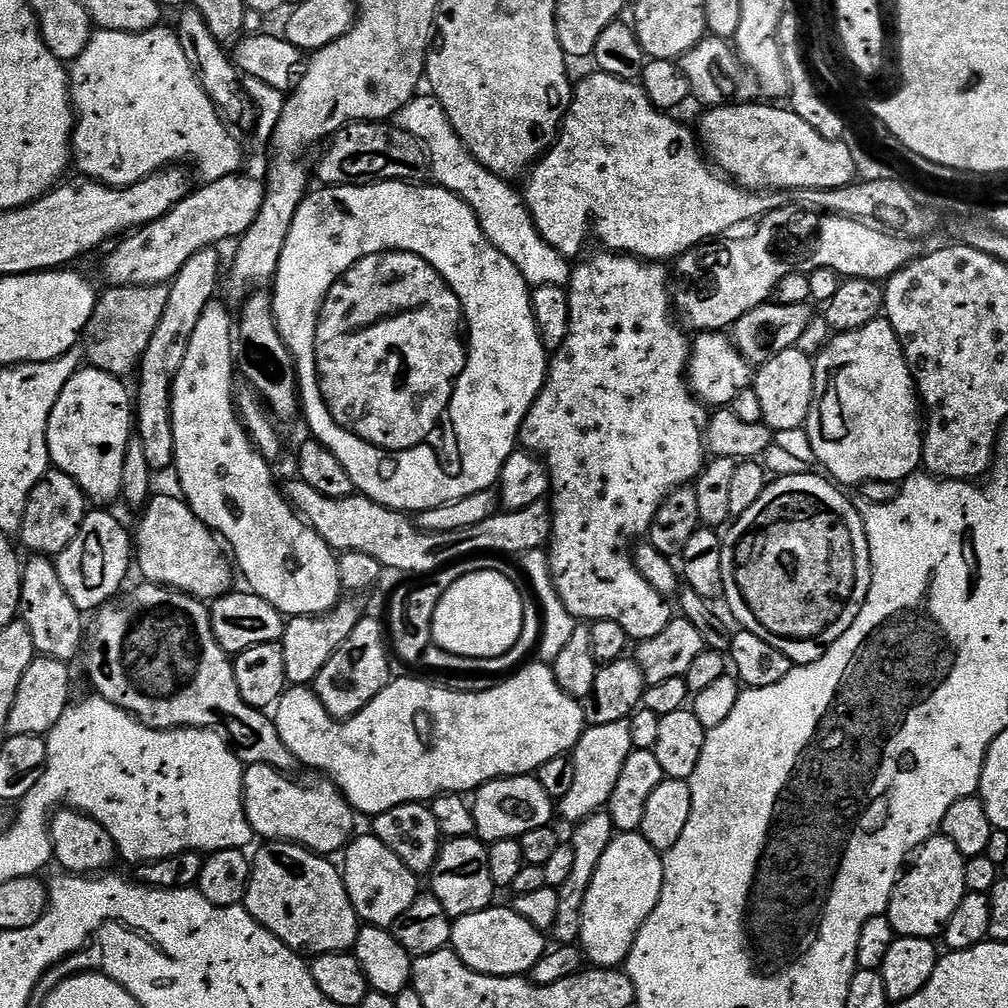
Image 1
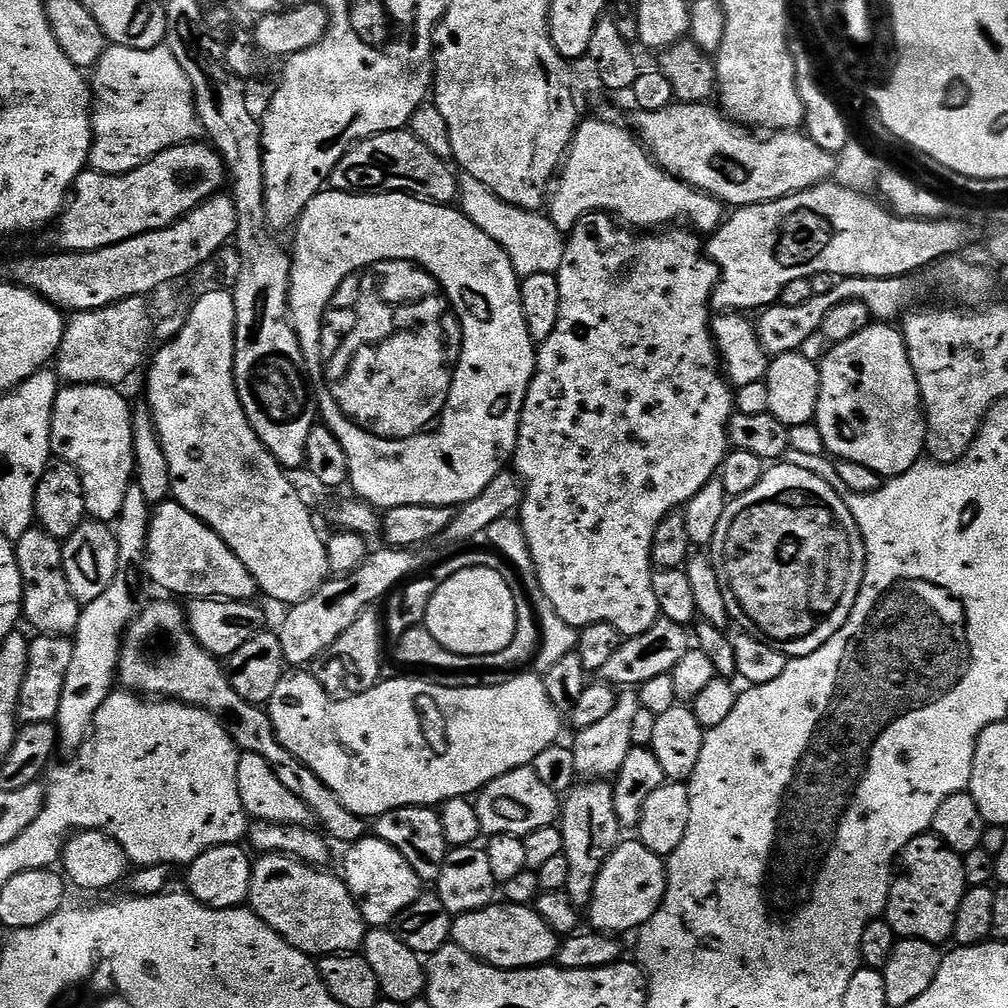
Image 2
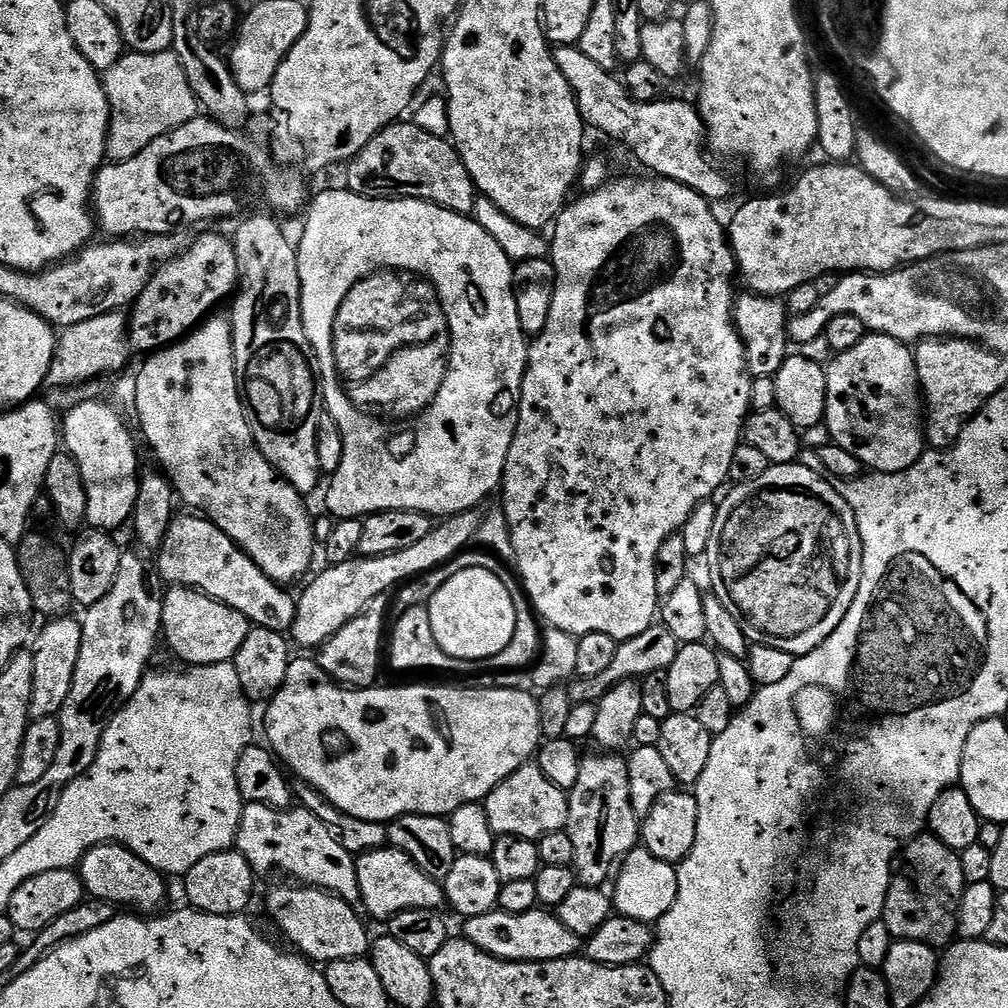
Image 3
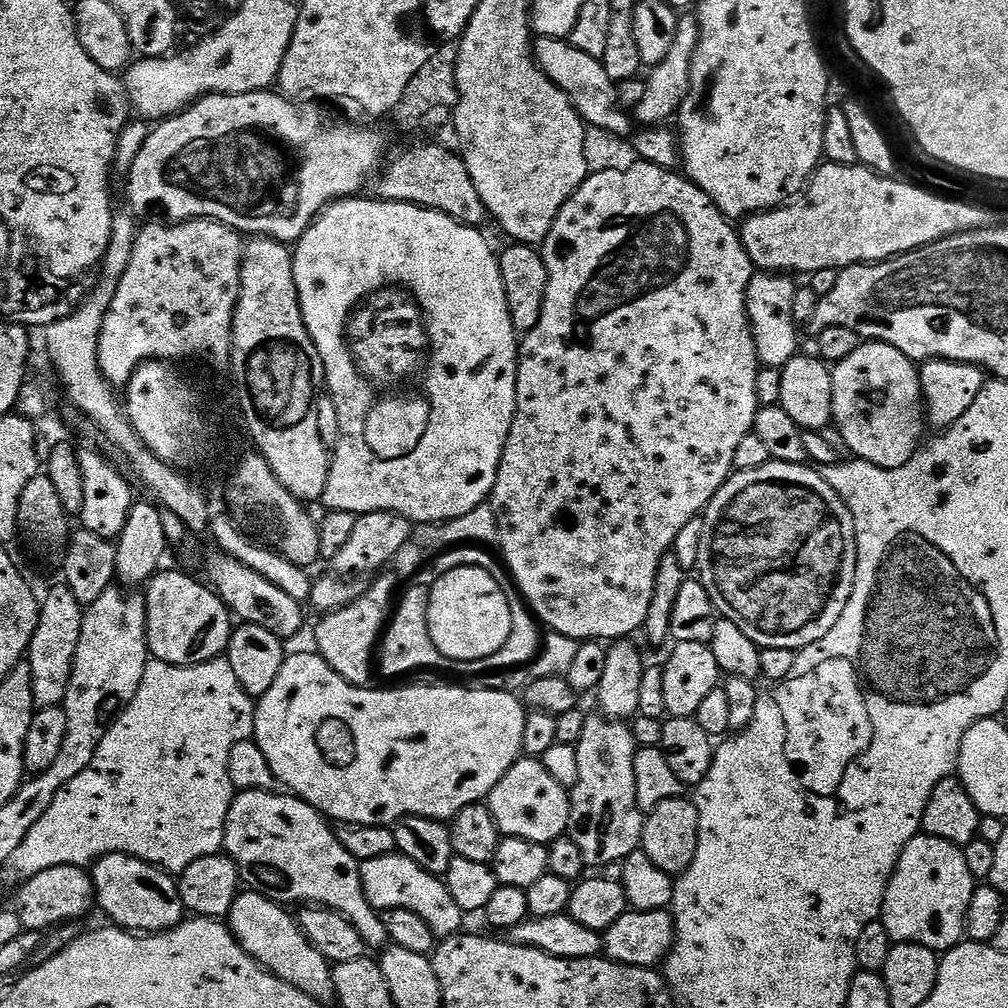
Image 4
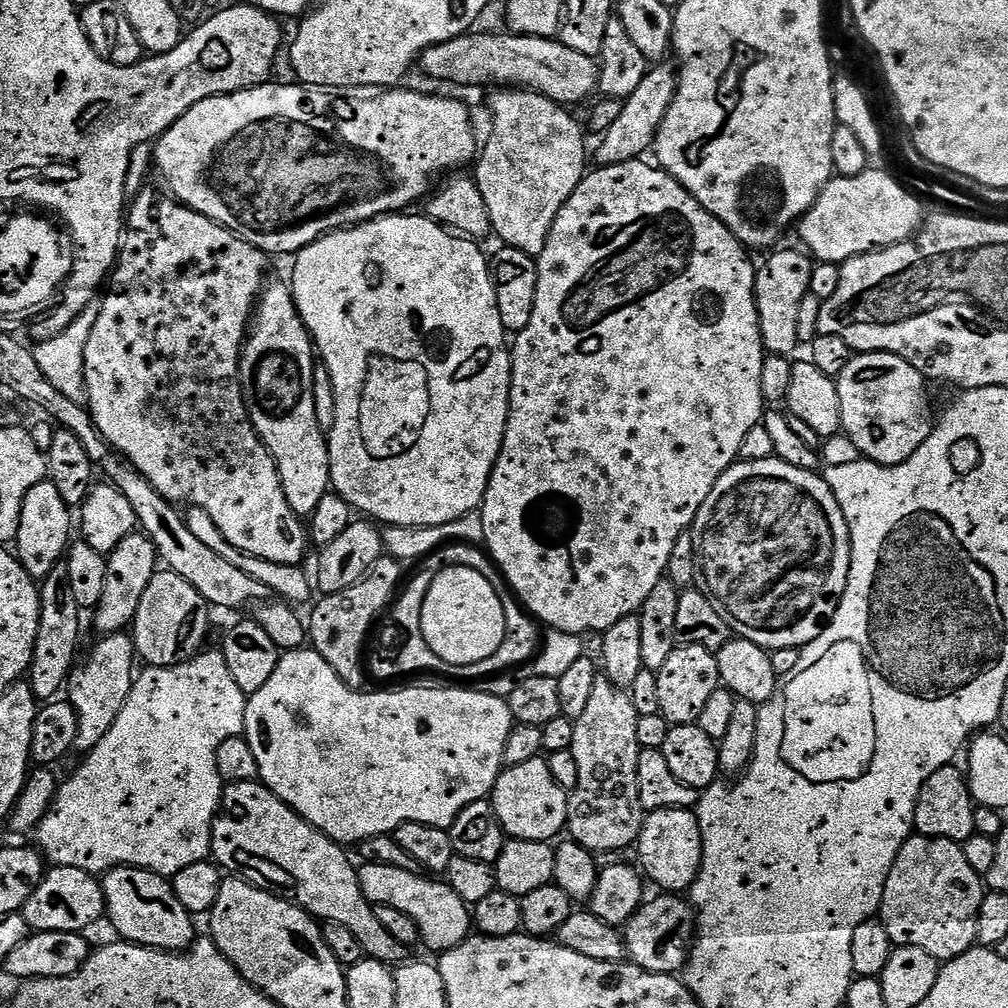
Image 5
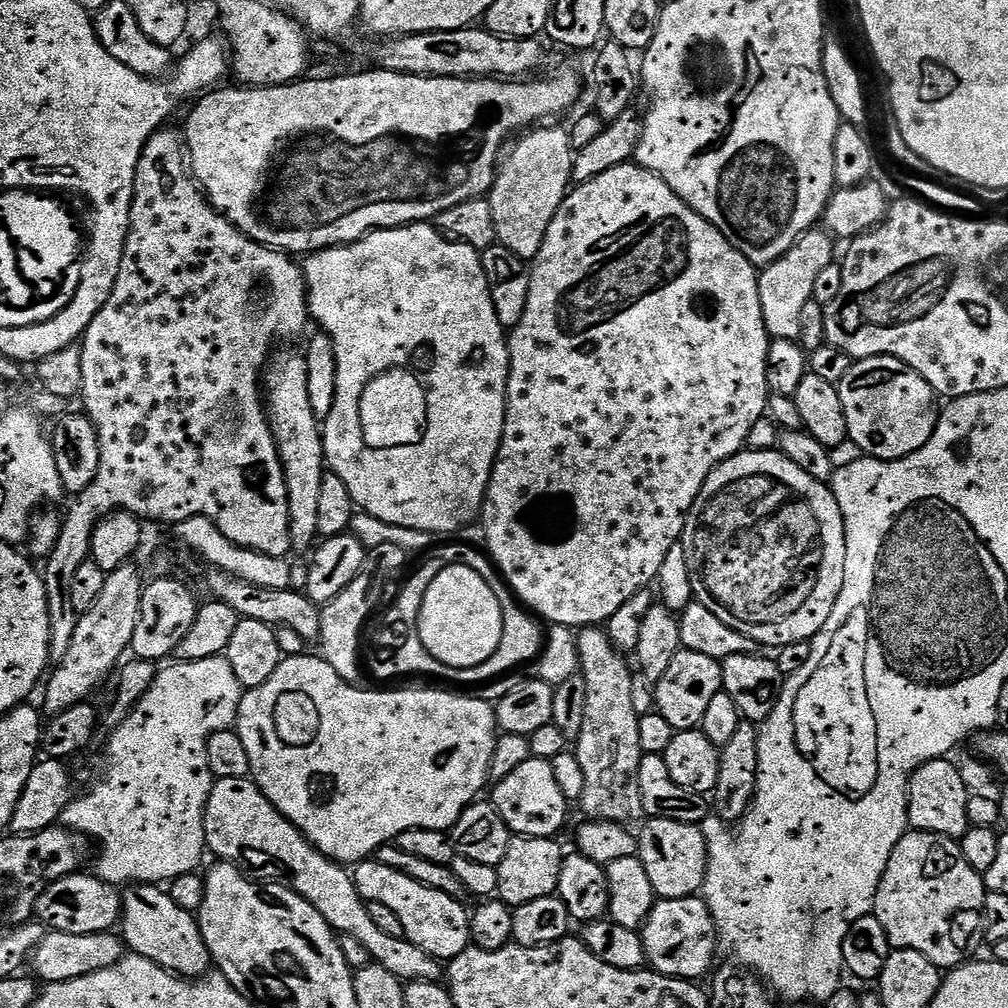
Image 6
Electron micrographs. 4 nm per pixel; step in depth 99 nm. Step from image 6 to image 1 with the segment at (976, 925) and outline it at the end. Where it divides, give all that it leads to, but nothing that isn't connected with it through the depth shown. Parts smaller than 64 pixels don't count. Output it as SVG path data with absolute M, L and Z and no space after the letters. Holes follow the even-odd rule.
M942 834L932 836L916 849L910 867L897 880L888 903L886 915L897 937L936 938L943 933L946 922L950 922L950 914L958 910L958 902L962 902L968 891L964 873L965 859L958 846L954 846L954 842Z

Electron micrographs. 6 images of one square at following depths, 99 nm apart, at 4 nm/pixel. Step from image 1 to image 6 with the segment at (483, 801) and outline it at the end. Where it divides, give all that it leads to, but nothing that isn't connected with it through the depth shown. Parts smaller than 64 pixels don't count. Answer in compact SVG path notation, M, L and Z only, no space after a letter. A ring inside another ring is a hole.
M533 758L522 762L514 774L506 774L506 778L498 781L495 787L490 796L491 803L495 804L498 814L502 814L506 826L515 835L555 837L555 832L563 826L564 819L568 816L570 801L563 796L558 780L554 778L550 760Z

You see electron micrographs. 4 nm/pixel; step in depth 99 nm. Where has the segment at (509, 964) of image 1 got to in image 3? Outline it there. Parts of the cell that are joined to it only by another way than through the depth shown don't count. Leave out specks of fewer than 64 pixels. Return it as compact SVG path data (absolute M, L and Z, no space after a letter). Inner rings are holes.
M540 906L522 914L493 910L486 914L467 917L463 924L463 939L469 940L471 944L491 956L500 957L501 960L567 960L568 957L577 955L582 948L581 937L566 930L559 918Z

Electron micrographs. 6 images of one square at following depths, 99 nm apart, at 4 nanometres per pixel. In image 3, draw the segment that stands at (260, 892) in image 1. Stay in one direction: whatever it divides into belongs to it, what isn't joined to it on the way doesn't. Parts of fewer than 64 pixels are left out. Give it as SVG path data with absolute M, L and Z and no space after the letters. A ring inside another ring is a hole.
M280 884L277 888L270 889L264 896L264 908L299 955L312 962L369 955L368 928L360 921L361 913L353 905L347 904L336 893L325 892L322 888L288 884Z

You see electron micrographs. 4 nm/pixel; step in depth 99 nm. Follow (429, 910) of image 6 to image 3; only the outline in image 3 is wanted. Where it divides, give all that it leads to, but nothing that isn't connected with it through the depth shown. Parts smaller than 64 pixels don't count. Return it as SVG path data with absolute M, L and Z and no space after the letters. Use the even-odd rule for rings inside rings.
M391 846L363 853L356 861L356 881L360 887L360 904L363 911L368 911L372 916L387 918L395 912L411 908L439 909L445 903L441 881L422 874L422 870L418 870L418 866L414 866L414 862L406 858L406 854Z

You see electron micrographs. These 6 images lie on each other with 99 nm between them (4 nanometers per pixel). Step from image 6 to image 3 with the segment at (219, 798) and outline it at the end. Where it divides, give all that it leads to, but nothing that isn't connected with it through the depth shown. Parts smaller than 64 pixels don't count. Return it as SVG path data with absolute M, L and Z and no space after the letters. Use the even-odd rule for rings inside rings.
M245 803L234 848L243 854L253 873L260 874L267 868L277 868L293 876L288 877L293 881L334 892L347 904L360 904L360 887L356 881L357 857L348 852L342 842L330 838L330 830L326 830L316 815L304 808L272 808L269 804Z

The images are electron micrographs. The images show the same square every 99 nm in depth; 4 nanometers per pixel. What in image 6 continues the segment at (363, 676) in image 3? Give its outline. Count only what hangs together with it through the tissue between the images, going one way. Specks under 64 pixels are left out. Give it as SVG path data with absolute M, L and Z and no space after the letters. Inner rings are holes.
M387 544L386 546L374 546L367 549L364 557L364 568L354 578L354 582L350 582L350 586L346 590L342 590L342 594L338 594L338 598L334 598L329 604L323 605L320 609L320 621L322 622L322 630L320 631L320 639L318 641L319 655L330 666L334 666L334 674L338 674L344 680L356 682L360 676L360 668L362 672L362 644L360 648L360 635L364 632L364 623L368 620L368 615L372 612L372 604L364 595L372 588L372 580L379 578L383 572L388 572L391 568L396 568L400 563L406 560L406 554L398 546Z

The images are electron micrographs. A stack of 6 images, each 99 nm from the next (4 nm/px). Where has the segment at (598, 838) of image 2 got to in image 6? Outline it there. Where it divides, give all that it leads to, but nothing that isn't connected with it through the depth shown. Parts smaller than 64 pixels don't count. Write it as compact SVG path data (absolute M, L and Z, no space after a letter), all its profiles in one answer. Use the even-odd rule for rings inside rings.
M600 626L581 628L576 632L576 645L580 659L579 676L586 678L586 719L582 721L582 734L574 742L574 753L578 765L585 774L585 789L578 801L578 807L585 812L589 821L631 825L631 820L644 816L642 794L638 790L638 766L641 751L638 742L638 722L641 715L636 713L631 693L633 669L628 669L625 653L615 648L610 642L607 631Z

